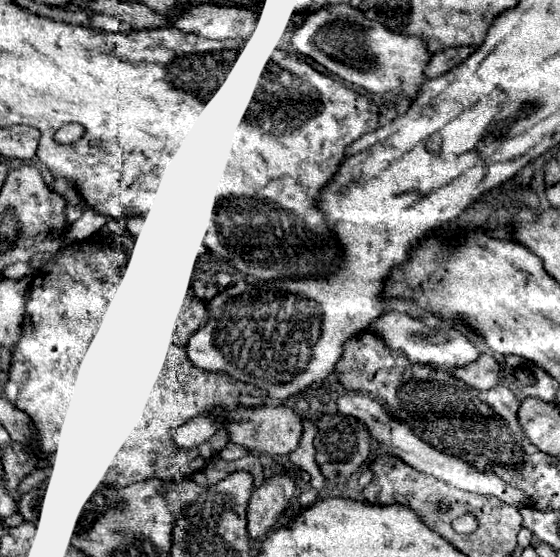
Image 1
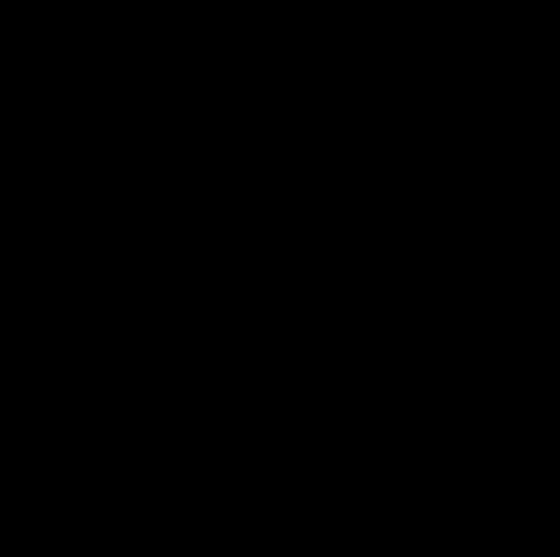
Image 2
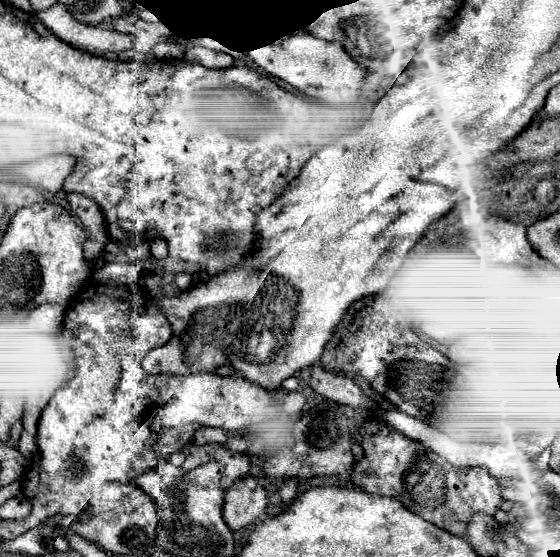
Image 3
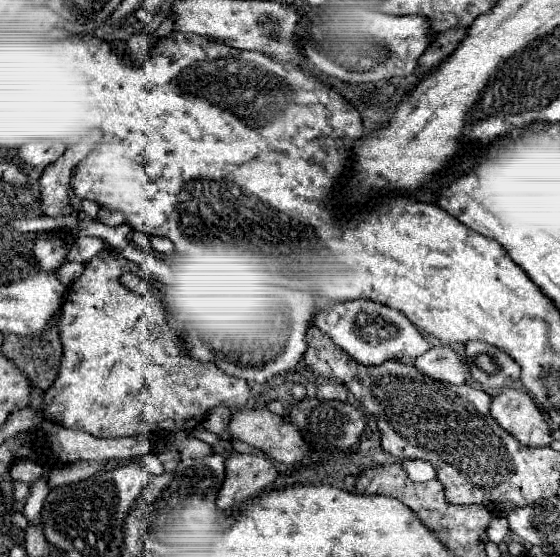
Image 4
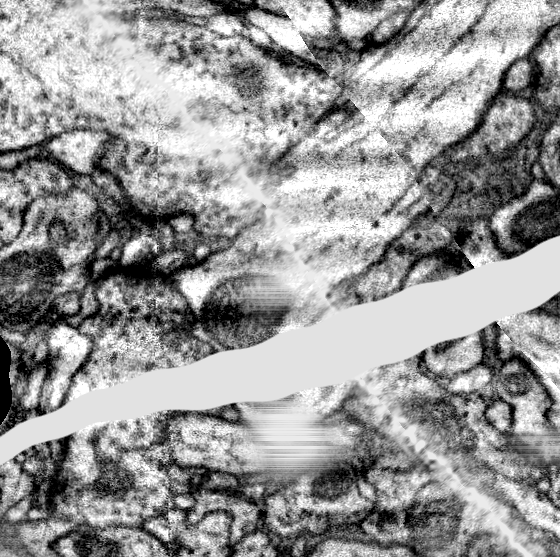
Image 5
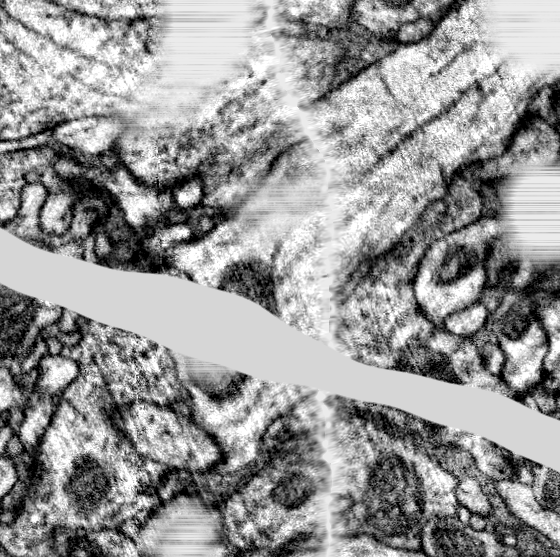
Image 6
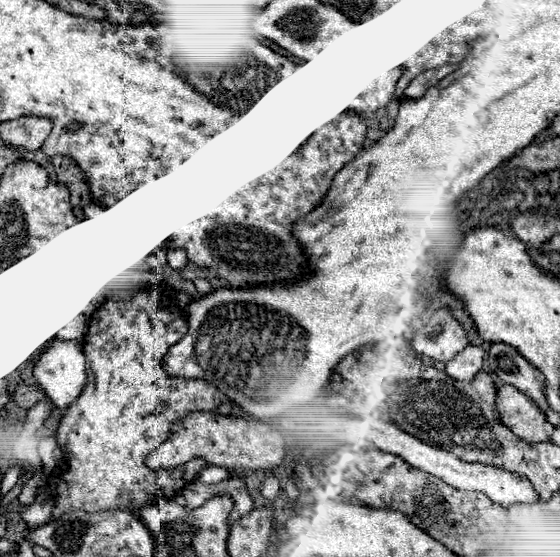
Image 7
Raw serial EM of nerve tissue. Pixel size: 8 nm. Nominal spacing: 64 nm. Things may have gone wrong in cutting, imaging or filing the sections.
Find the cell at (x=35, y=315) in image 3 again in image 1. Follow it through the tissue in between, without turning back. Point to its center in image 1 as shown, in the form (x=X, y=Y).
(x=16, y=270)

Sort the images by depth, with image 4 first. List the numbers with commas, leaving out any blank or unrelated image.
4, 1, 7, 3, 5, 6

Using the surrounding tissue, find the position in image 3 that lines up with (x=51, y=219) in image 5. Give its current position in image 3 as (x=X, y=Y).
(x=29, y=233)

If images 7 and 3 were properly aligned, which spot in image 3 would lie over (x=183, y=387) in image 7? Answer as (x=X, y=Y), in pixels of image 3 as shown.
(x=166, y=387)

